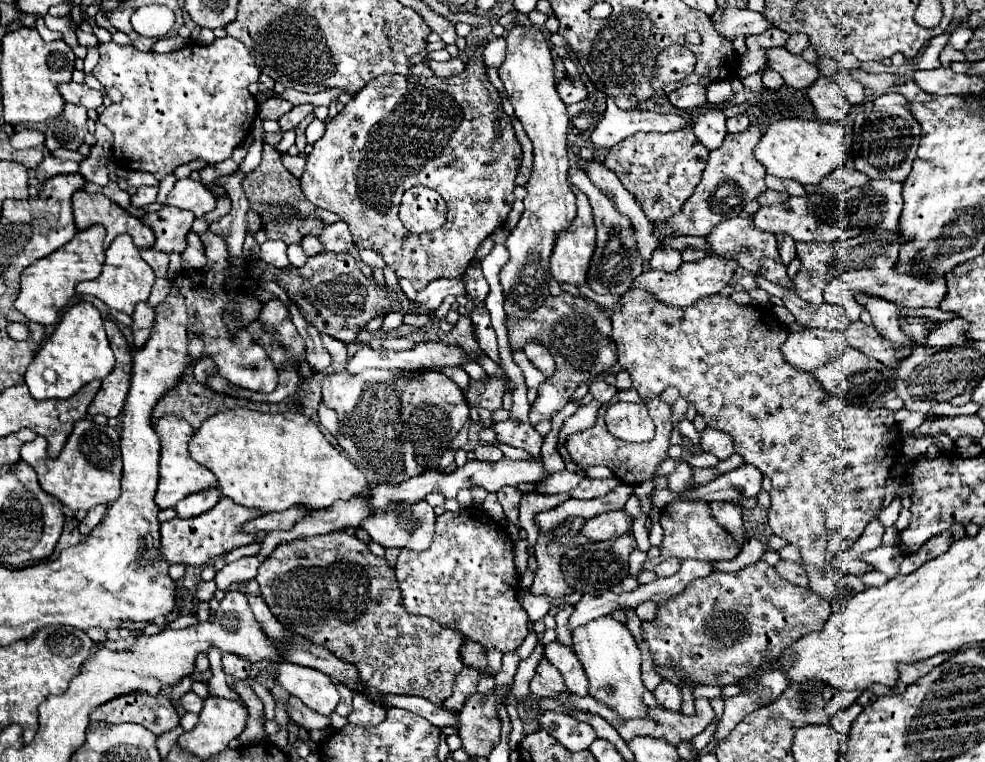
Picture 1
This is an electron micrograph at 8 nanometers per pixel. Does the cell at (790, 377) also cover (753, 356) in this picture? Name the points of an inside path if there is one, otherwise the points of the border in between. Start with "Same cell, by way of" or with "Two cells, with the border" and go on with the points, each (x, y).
Same cell, by way of (772, 369), (757, 368)

